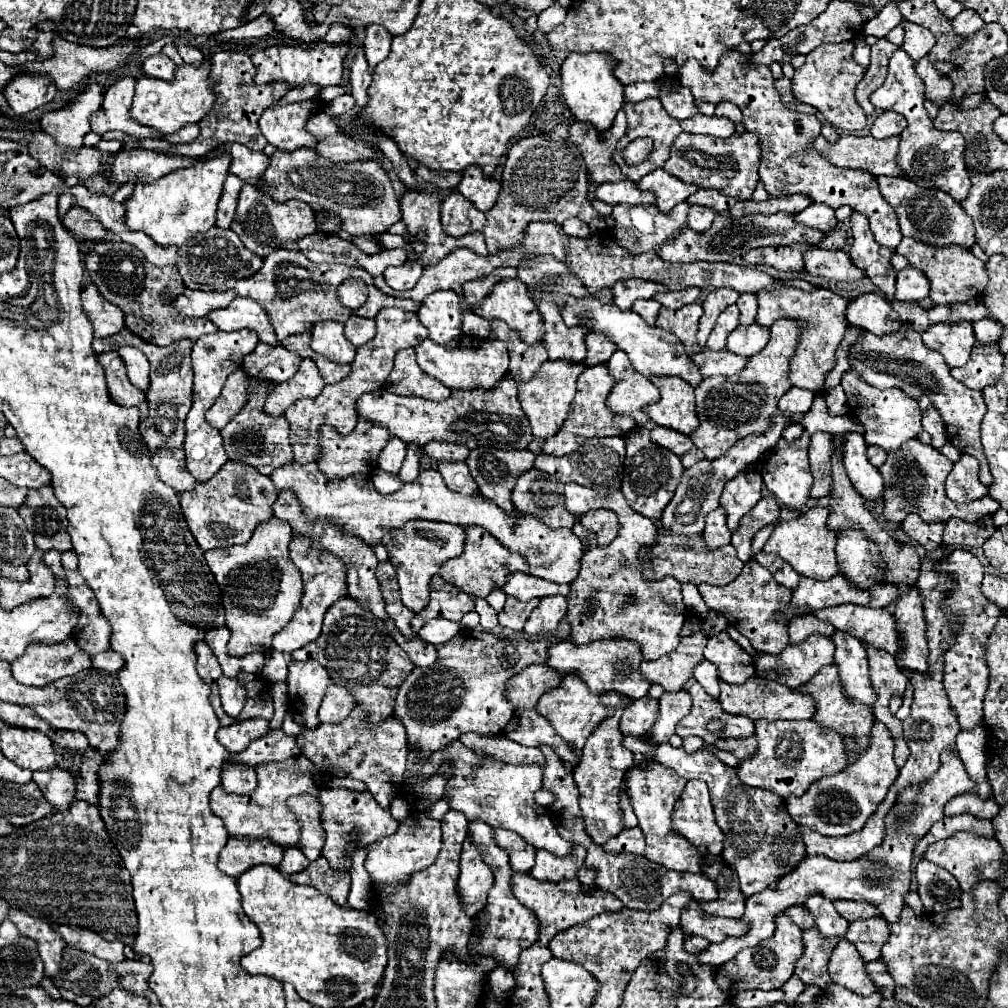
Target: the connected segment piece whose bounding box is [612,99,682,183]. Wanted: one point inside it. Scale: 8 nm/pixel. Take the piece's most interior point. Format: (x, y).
(647, 119)

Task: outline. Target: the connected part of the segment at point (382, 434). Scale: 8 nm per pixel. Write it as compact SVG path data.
M358 419L358 425L346 437L338 435L332 427L324 425L320 429L322 455L316 463L326 473L328 479L344 479L346 475L354 475L354 473L374 473L376 459L378 459L382 447L386 447L388 439L392 439L392 437L394 435L390 435L390 431L386 431L386 427L382 427L380 423L366 423L366 419Z

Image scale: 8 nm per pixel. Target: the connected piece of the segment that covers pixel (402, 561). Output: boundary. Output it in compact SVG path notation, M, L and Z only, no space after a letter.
M420 521L420 531L410 529L410 527L394 529L394 531L386 533L386 537L382 541L388 549L388 559L398 573L402 603L410 611L418 613L430 601L430 579L432 579L432 575L438 573L438 567L442 563L458 557L464 551L464 529L454 527L454 525L446 525L446 523Z

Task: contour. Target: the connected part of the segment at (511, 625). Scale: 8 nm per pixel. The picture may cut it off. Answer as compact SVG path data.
M506 599L504 611L498 615L498 621L502 627L508 627L512 631L522 631L528 615L538 607L540 599L530 599L530 601L518 601L518 599Z

